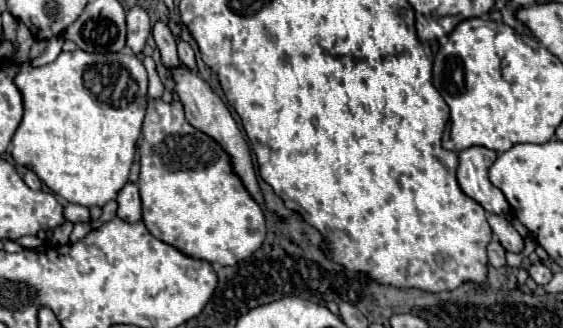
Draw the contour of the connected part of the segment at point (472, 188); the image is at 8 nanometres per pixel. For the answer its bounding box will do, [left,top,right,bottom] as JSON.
[457,147,509,215]

